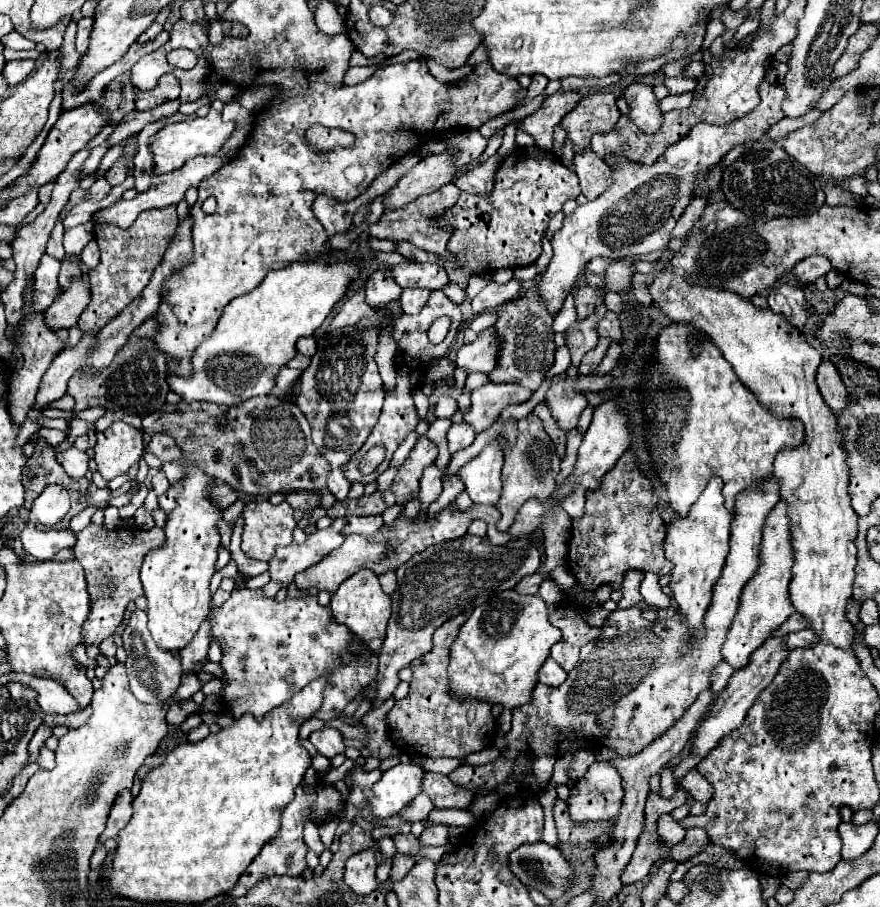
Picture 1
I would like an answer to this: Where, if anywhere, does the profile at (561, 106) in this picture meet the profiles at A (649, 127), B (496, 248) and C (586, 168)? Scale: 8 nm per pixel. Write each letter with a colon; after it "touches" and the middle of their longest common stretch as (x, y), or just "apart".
A: apart
B: touches (543, 147)
C: apart

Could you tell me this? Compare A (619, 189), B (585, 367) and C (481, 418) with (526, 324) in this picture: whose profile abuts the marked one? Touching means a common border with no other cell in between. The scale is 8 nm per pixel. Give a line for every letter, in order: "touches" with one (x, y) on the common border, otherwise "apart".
A: touches (543, 302)
B: apart
C: touches (511, 383)

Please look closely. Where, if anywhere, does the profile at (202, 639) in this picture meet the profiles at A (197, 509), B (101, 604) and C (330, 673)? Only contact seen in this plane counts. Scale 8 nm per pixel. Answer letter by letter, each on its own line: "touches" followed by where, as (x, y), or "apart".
A: touches (195, 635)
B: apart
C: touches (208, 629)

